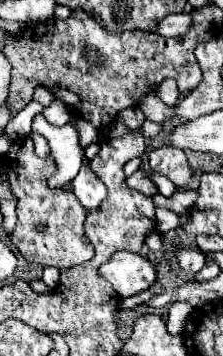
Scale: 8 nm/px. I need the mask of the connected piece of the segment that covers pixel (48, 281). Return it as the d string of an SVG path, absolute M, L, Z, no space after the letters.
M47 266L43 270L43 274L41 279L45 282L45 284L53 290L55 286L59 283L60 271L59 269L53 266Z

